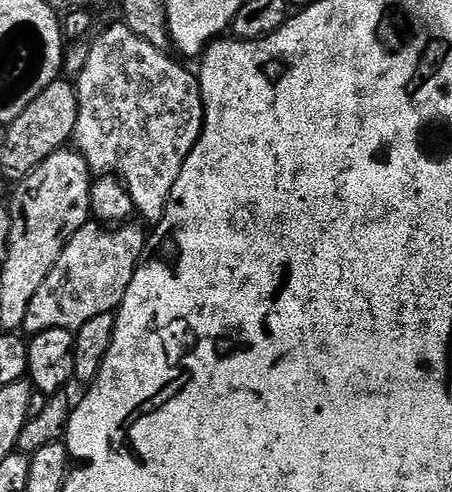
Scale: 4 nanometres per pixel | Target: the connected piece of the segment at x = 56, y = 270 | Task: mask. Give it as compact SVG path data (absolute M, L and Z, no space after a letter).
M87 223L72 235L72 239L64 247L60 259L52 267L48 279L40 283L40 291L32 295L32 303L28 303L28 315L24 315L22 329L27 334L43 333L53 329L76 331L88 323L88 319L96 319L96 315L114 313L121 305L128 291L128 283L132 283L132 275L143 260L148 249L148 233L135 223L123 223L117 227L107 227L102 223Z

